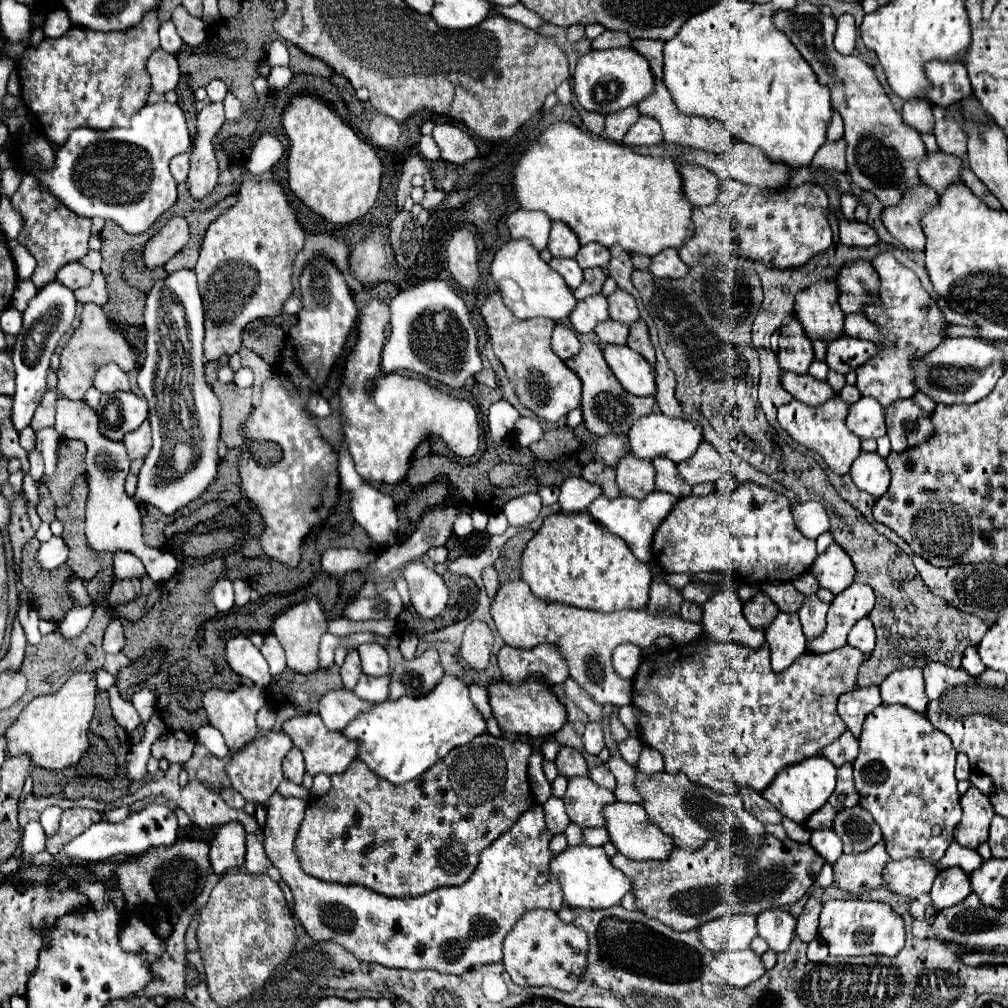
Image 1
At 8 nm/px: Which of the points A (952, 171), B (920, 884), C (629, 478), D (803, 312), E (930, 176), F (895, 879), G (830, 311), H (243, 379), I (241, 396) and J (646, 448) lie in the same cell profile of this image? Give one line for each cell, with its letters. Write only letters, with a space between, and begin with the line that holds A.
A E
B F
C
D G
H
I
J

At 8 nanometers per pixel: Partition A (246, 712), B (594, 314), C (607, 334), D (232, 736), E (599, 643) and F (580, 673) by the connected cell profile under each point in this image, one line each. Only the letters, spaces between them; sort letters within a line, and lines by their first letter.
A D
B
C
E F

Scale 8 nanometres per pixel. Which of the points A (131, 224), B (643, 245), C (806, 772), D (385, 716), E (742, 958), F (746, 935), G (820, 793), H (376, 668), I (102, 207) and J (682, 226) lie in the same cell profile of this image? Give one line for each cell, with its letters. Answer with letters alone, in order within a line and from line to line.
A I
B J
C G
D
E
F
H

